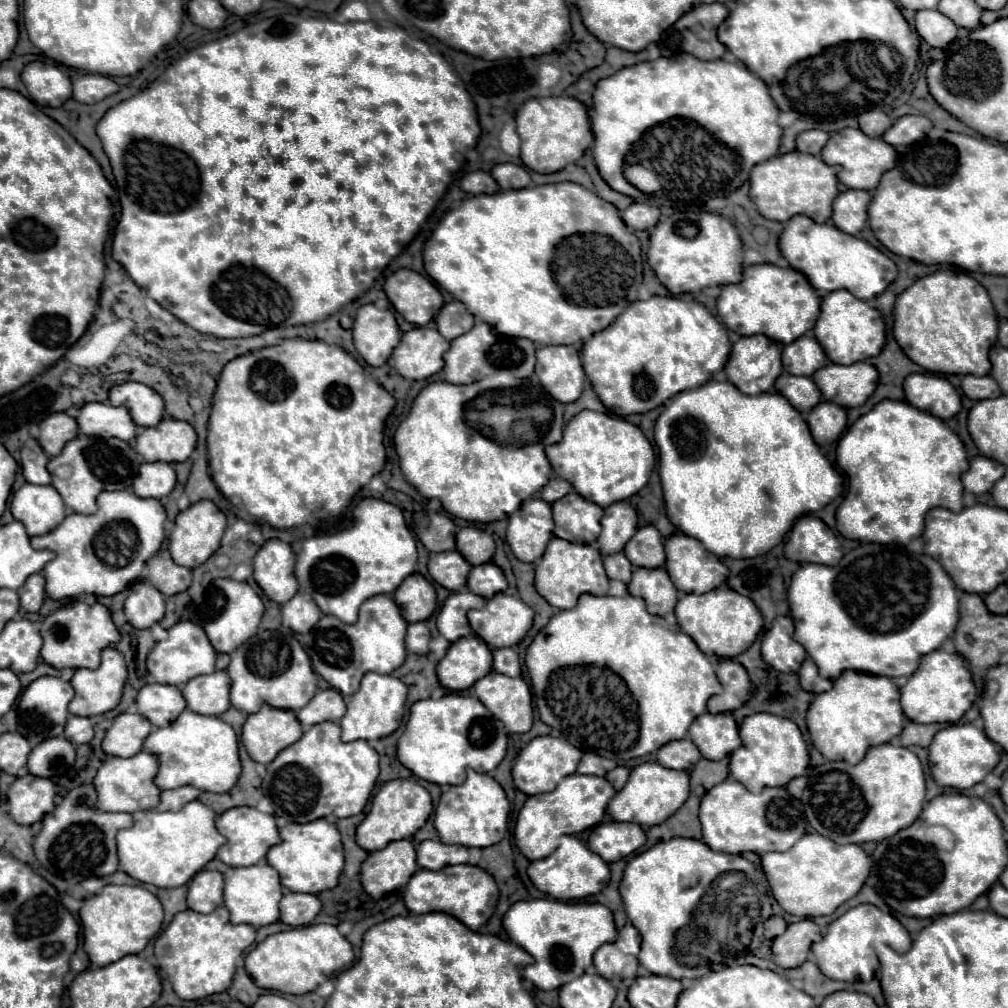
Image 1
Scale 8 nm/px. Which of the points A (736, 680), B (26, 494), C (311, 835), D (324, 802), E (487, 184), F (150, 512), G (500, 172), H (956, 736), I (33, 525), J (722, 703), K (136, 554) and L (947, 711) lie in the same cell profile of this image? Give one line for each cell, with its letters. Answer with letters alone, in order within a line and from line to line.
A J
B I
C
D
E
F K
G
H
L

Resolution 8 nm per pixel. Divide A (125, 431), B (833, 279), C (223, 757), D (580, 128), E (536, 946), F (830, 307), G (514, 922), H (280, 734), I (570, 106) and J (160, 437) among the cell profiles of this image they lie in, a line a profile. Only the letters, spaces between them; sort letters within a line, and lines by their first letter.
A
B
C
D I
E G
F
H
J

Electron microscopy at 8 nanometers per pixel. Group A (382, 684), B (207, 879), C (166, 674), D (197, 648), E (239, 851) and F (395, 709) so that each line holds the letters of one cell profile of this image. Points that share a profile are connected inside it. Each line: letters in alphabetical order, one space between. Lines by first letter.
A F
B
C D
E

